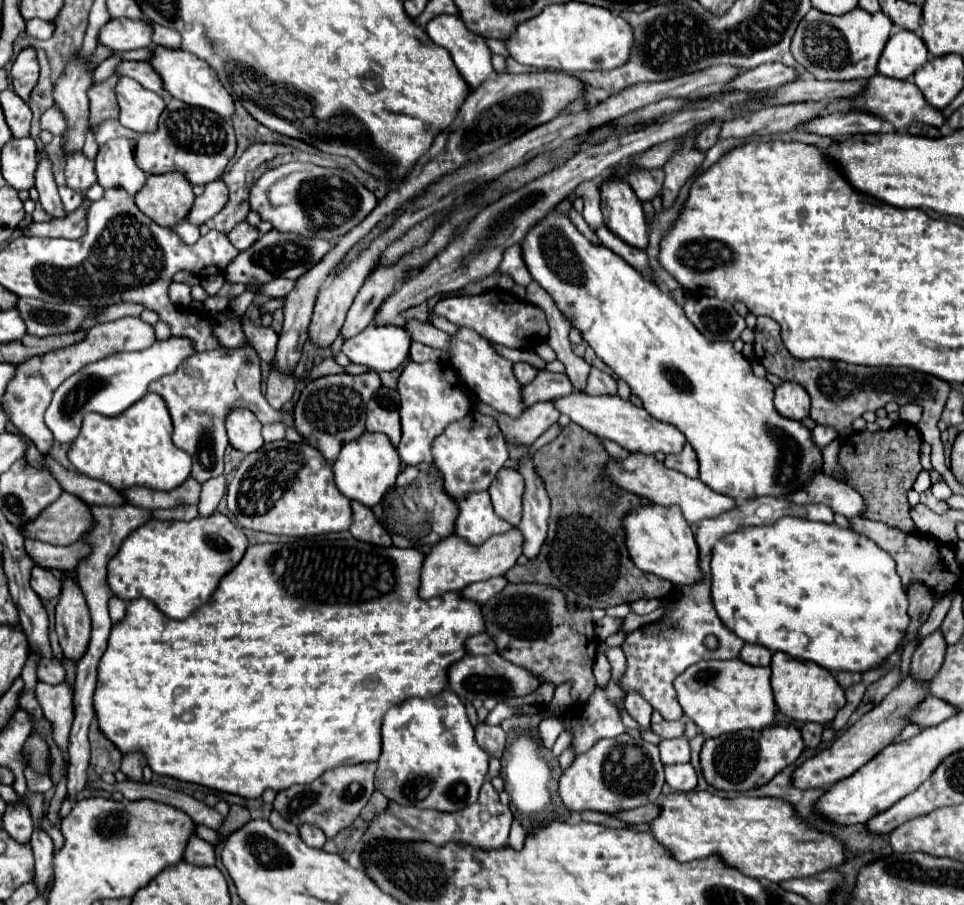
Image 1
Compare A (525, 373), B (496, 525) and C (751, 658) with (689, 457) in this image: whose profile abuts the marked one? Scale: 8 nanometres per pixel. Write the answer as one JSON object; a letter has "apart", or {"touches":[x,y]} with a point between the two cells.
{"A":"apart","B":"apart","C":"apart"}

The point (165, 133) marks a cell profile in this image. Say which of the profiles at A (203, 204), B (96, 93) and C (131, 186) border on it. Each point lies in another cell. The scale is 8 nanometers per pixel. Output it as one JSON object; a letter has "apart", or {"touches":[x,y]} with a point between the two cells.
{"A":{"touches":[213,181]},"B":"apart","C":{"touches":[135,160]}}

